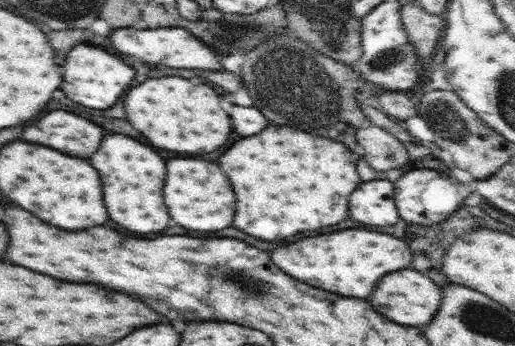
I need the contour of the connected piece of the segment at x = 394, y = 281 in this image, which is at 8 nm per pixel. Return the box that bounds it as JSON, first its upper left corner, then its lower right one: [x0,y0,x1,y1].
[369,268,443,326]

